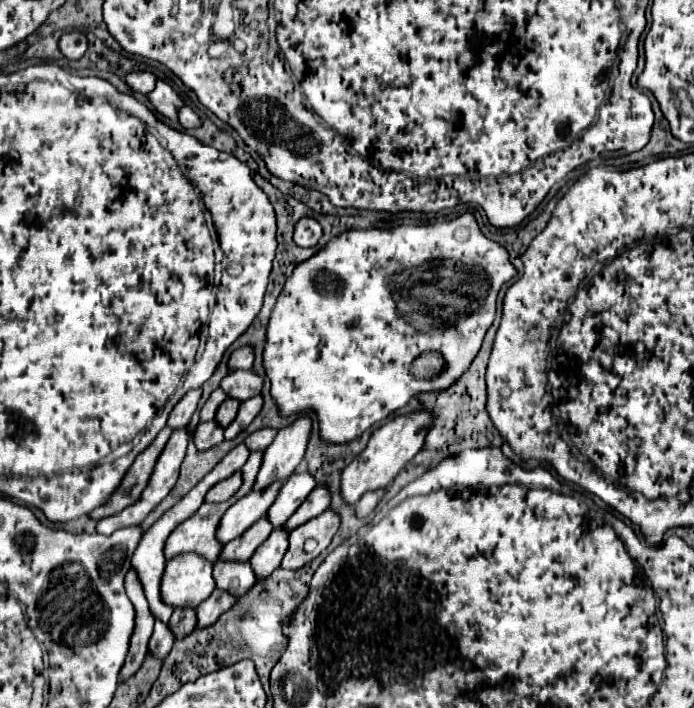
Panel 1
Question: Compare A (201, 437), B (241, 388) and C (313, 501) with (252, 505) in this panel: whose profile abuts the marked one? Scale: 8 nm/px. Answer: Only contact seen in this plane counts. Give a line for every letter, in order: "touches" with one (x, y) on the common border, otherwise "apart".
A: apart
B: apart
C: apart

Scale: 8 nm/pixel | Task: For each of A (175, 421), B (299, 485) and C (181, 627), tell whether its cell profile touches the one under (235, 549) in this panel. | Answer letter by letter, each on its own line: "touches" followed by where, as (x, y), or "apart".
A: apart
B: touches (269, 521)
C: apart

